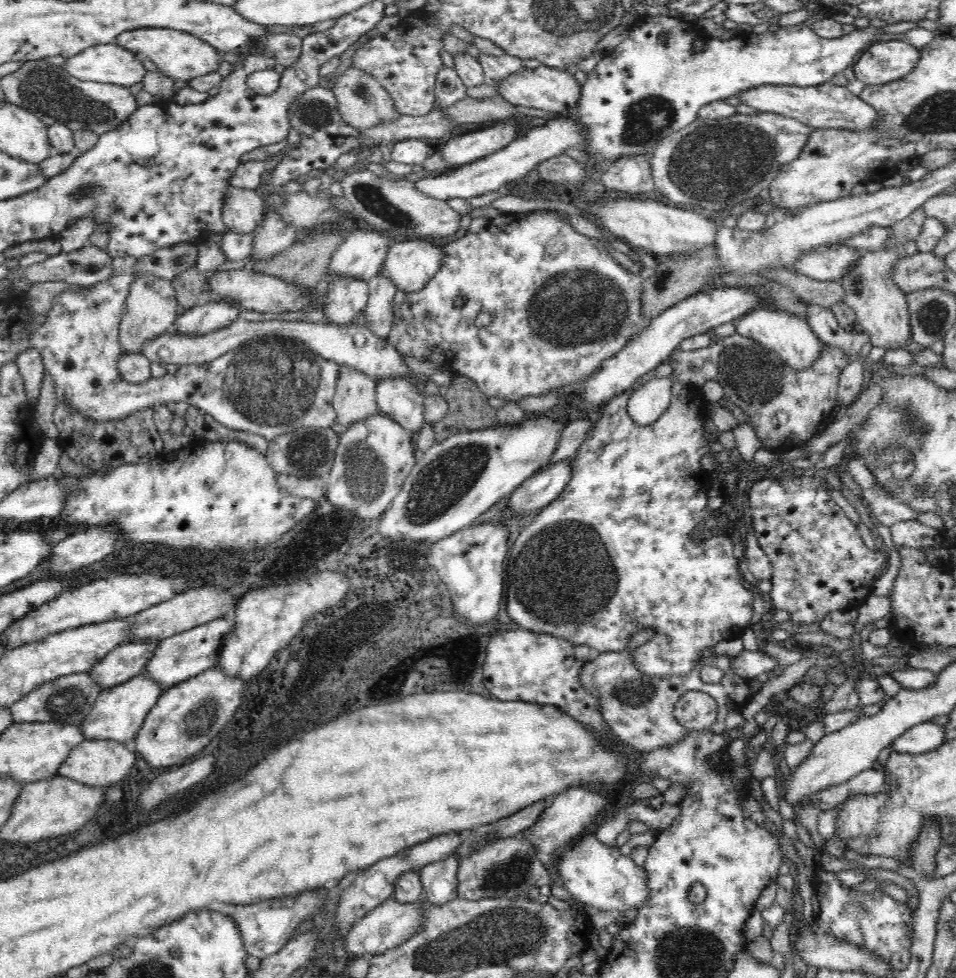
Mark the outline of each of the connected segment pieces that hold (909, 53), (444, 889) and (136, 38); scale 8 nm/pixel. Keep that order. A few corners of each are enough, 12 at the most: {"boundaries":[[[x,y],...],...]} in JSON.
{"boundaries":[[[906,40],[873,43],[854,62],[866,85],[910,74],[920,52]],[[457,849],[419,871],[436,906],[459,898]],[[140,28],[115,44],[171,79],[218,70],[222,52],[188,32]]]}

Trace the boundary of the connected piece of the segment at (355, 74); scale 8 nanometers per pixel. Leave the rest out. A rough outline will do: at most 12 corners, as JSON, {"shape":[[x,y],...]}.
{"shape":[[351,66],[333,91],[358,130],[402,116],[372,75]]}

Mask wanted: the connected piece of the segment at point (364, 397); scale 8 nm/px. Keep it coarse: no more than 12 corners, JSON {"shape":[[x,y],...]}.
{"shape":[[340,366],[333,407],[346,428],[378,413],[377,381]]}

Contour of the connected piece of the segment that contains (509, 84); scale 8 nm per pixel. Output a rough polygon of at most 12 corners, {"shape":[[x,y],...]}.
{"shape":[[522,67],[494,82],[514,106],[568,113],[581,86],[568,70]]}

